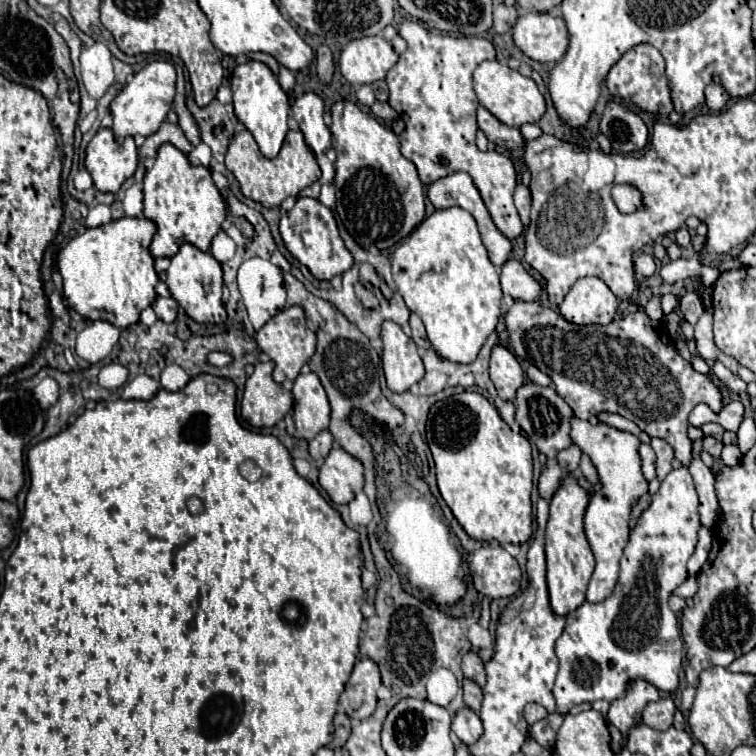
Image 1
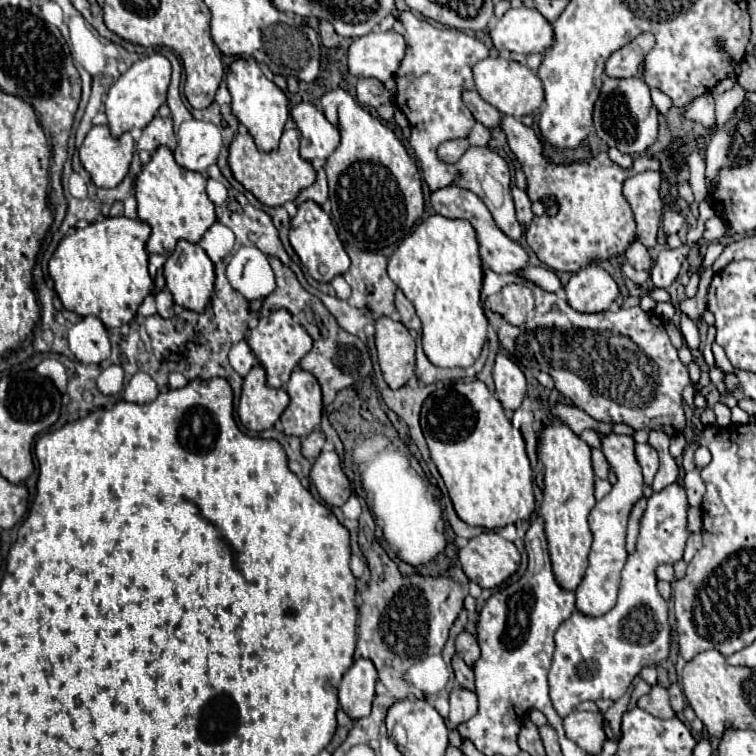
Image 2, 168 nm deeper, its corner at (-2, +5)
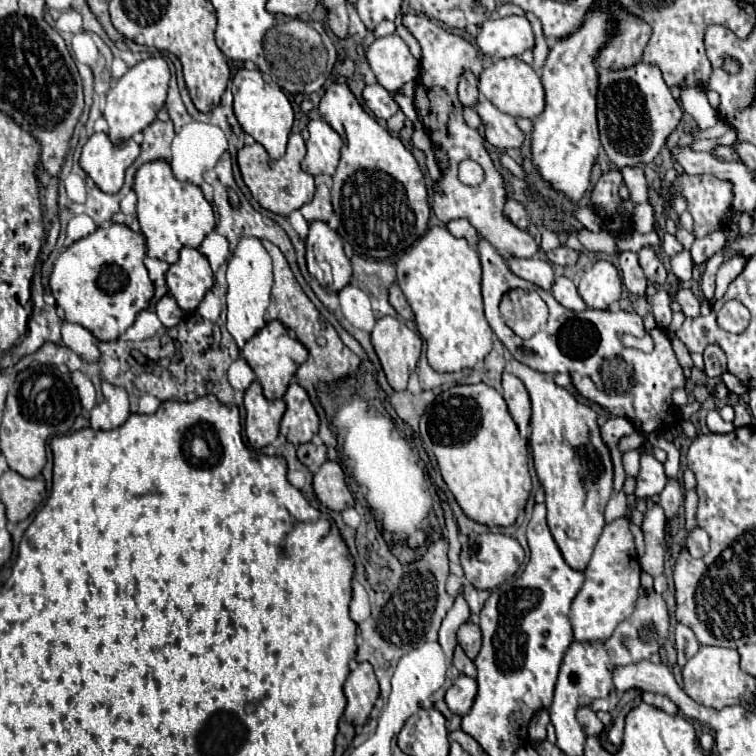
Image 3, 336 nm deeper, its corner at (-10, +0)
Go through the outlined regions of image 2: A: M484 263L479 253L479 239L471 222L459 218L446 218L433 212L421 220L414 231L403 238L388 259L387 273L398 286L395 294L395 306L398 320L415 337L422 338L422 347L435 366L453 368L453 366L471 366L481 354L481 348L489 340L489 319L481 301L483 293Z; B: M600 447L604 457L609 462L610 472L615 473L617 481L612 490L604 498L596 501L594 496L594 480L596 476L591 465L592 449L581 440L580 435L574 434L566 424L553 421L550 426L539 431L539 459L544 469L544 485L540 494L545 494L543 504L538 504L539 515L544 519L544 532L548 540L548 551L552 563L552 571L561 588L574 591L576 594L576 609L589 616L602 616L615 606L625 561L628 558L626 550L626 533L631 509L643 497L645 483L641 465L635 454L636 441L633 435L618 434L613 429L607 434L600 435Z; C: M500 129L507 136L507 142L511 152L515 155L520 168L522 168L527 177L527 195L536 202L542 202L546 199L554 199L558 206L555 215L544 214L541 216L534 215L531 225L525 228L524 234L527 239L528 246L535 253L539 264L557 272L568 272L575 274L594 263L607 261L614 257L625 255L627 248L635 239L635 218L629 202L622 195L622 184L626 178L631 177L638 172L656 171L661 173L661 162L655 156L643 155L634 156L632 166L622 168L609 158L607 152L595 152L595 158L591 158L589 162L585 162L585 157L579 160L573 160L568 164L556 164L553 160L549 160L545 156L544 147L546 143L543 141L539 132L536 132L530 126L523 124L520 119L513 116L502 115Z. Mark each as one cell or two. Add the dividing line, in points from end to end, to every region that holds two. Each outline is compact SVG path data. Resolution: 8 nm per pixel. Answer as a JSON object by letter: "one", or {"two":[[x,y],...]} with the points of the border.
{"A":{"two":[[398,289],[411,302],[416,315],[420,319],[420,336]]},"B":{"two":[[596,501],[587,516],[587,523],[592,538],[588,552],[588,565],[574,591]]},"C":"one"}

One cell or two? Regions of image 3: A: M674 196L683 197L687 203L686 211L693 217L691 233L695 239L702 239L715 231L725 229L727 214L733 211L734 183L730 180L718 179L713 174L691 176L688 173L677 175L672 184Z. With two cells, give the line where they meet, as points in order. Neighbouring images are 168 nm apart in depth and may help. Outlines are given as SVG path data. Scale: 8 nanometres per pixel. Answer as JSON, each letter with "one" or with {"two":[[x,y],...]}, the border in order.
{"A":"one"}

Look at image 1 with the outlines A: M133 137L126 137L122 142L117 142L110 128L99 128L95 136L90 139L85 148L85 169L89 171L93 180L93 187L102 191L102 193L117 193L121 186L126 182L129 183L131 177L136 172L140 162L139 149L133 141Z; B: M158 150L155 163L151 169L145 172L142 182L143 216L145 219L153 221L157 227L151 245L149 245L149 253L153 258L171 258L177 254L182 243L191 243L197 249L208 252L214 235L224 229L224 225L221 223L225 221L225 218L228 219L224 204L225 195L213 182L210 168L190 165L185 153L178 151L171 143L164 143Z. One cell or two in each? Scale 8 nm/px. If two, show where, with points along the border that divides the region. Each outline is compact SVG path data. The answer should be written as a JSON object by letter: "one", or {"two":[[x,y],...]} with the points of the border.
{"A":"one","B":"one"}

